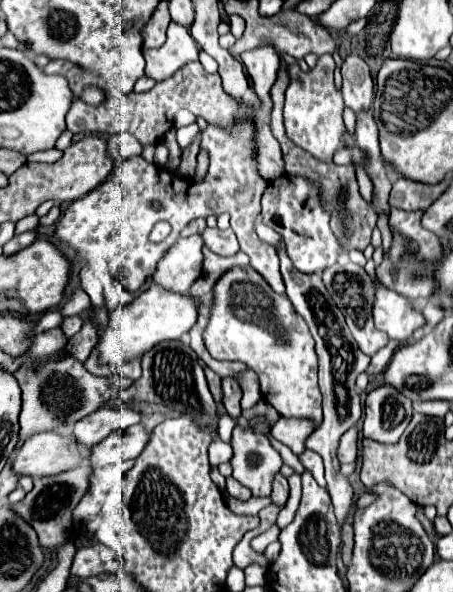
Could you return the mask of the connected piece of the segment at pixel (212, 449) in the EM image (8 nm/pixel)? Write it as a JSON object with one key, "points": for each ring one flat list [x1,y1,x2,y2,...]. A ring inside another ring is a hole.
{"points":[[215,439,209,445,209,461,211,461,213,467,217,467,221,463,227,463,231,457,233,457,233,449,231,449,229,443,225,443,221,439]]}

